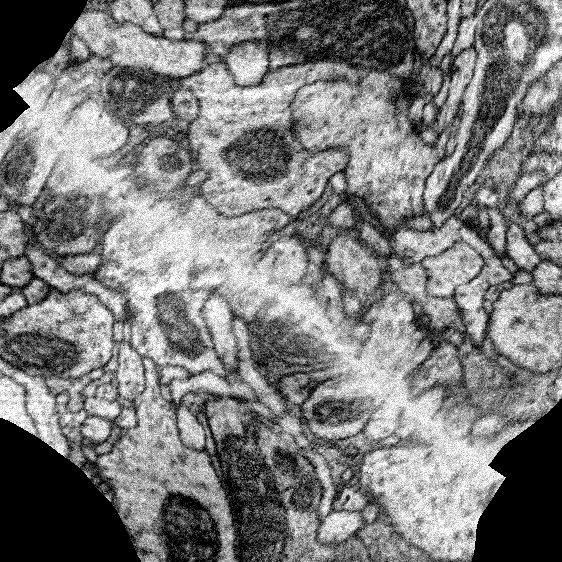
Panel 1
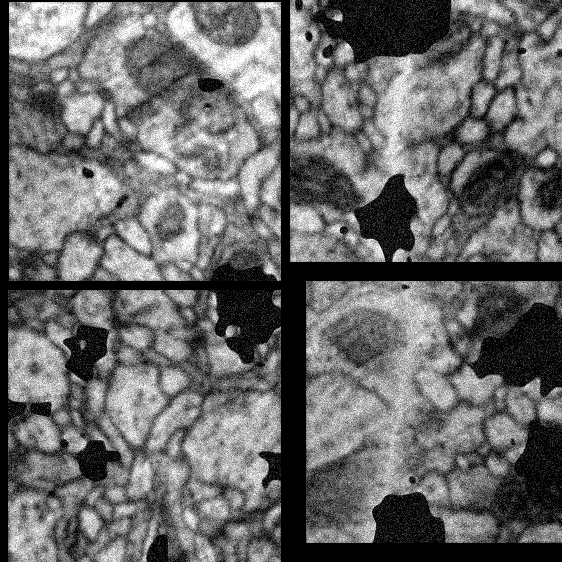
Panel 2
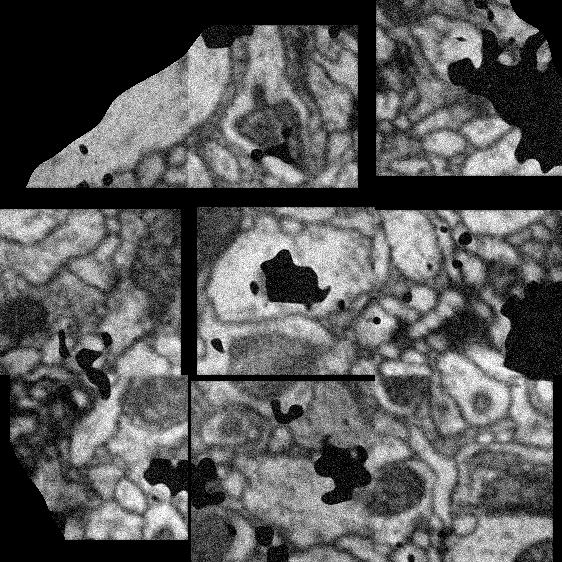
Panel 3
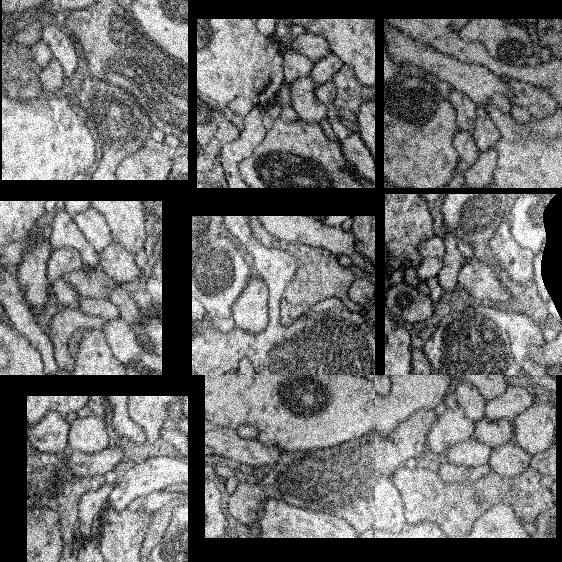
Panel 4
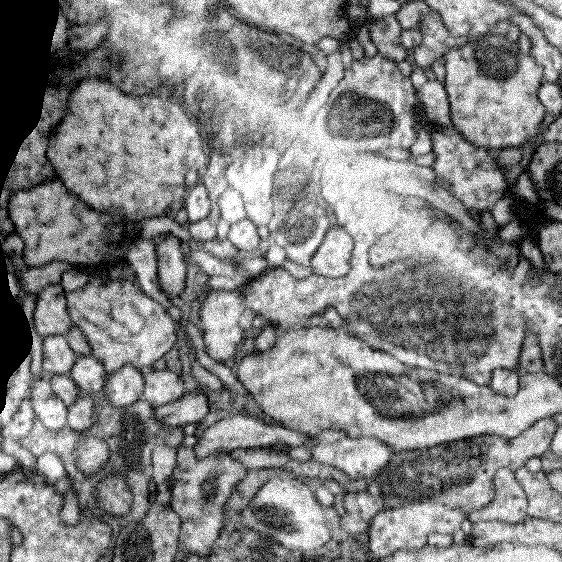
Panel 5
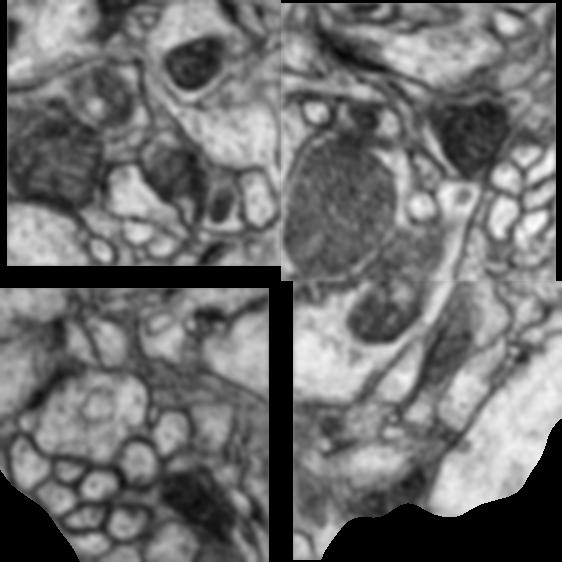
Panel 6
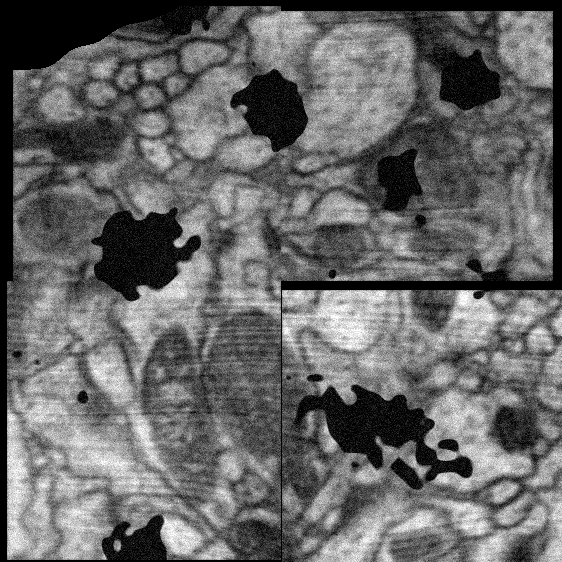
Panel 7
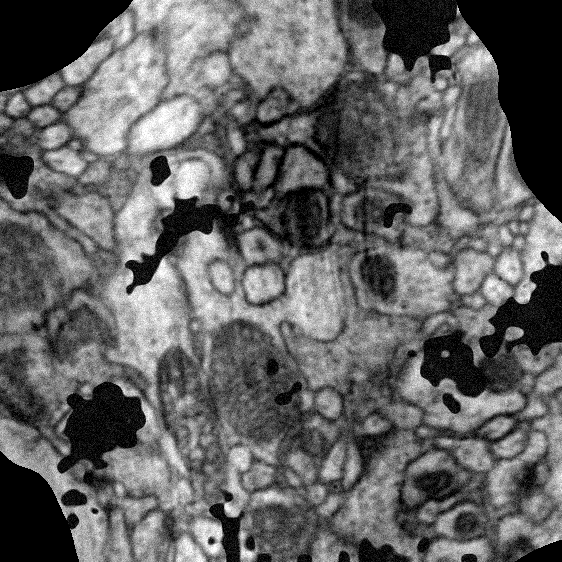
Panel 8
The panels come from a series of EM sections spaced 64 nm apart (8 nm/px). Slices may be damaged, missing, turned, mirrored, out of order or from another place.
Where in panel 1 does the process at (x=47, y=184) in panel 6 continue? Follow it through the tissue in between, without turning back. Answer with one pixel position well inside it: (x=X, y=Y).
(x=439, y=367)

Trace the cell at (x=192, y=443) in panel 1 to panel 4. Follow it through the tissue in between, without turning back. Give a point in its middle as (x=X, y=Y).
(x=240, y=107)

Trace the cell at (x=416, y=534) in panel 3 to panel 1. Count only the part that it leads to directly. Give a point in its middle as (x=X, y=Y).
(x=167, y=373)

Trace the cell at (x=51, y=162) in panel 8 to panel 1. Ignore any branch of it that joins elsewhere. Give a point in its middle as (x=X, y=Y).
(x=522, y=251)

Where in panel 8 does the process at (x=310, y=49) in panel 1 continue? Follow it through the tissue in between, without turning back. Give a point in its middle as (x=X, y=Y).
(x=120, y=458)

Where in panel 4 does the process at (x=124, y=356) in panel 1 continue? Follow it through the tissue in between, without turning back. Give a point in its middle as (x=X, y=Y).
(x=308, y=109)

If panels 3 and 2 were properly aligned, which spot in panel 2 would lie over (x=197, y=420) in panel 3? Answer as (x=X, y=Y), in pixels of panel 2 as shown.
(x=461, y=300)

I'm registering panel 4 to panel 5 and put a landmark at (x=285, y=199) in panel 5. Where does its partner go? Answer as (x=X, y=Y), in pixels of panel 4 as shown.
(x=157, y=223)

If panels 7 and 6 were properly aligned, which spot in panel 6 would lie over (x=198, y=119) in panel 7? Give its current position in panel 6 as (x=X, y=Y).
(x=104, y=420)

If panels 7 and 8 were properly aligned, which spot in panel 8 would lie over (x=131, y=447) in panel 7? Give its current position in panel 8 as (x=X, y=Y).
(x=164, y=462)

